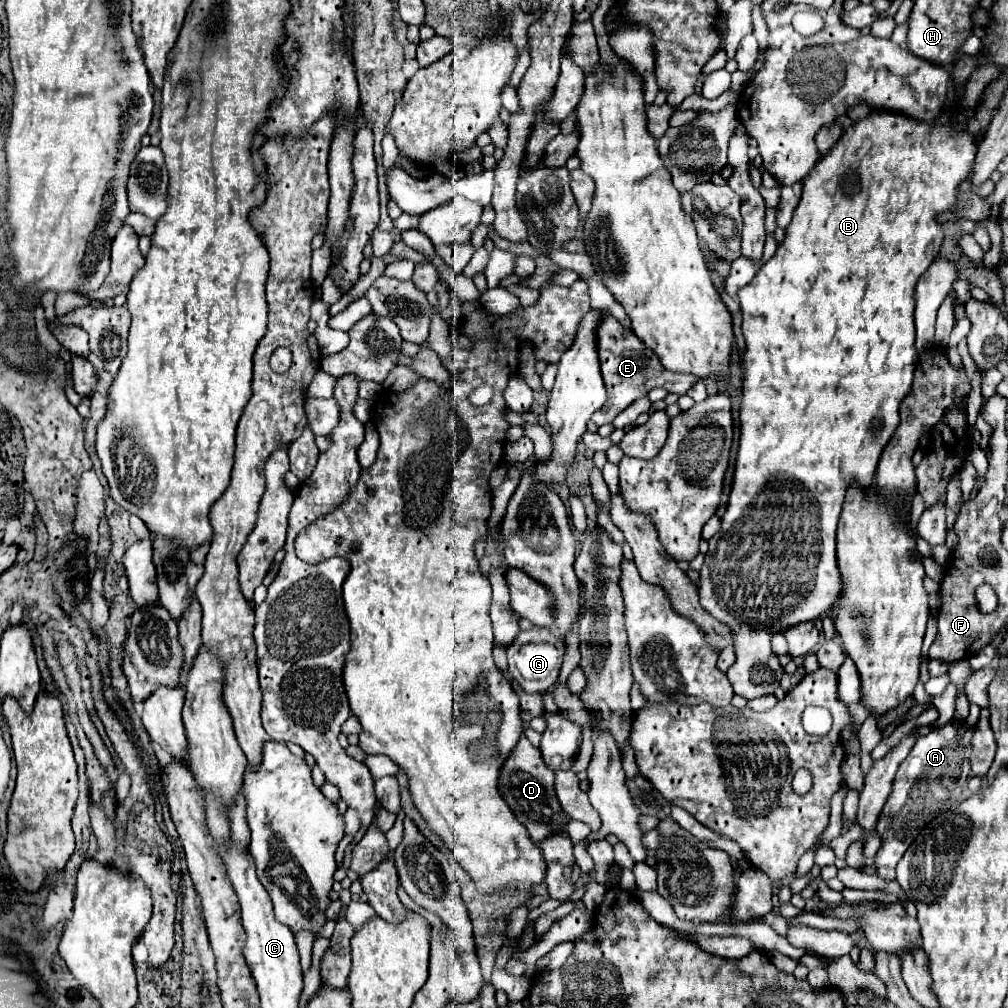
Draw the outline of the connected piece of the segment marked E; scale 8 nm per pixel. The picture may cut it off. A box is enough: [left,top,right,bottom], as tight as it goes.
[591,313,697,427]

